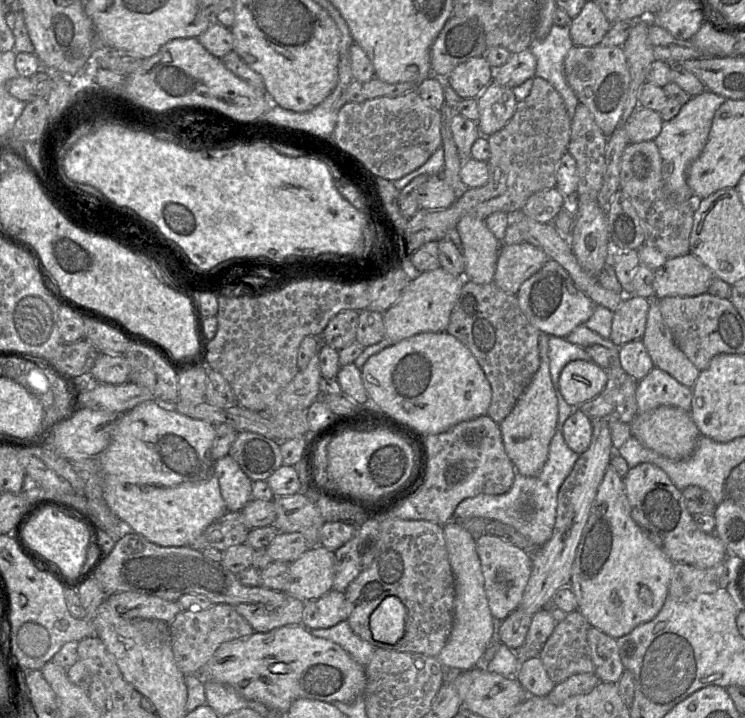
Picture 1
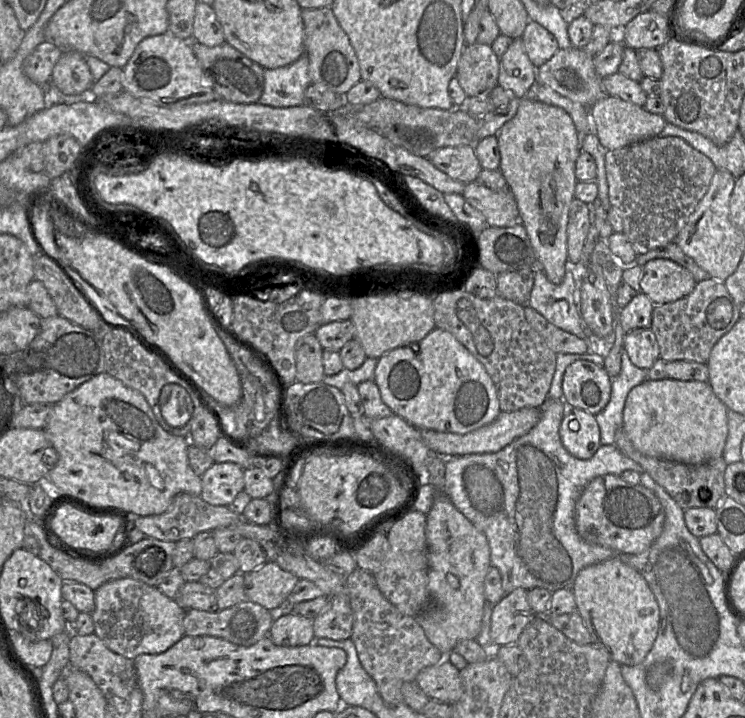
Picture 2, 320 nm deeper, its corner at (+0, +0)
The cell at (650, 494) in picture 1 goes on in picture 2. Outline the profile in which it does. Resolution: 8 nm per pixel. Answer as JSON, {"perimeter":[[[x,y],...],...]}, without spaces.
{"perimeter":[[[607,474],[586,485],[576,503],[575,520],[577,533],[585,542],[638,555],[649,549],[661,535],[665,511],[650,489],[642,484],[630,484],[618,475]]]}

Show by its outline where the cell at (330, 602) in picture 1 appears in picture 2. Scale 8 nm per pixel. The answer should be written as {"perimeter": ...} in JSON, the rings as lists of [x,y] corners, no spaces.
{"perimeter":[[[277,612],[268,636],[274,644],[284,647],[314,643],[313,620],[292,612]]]}

